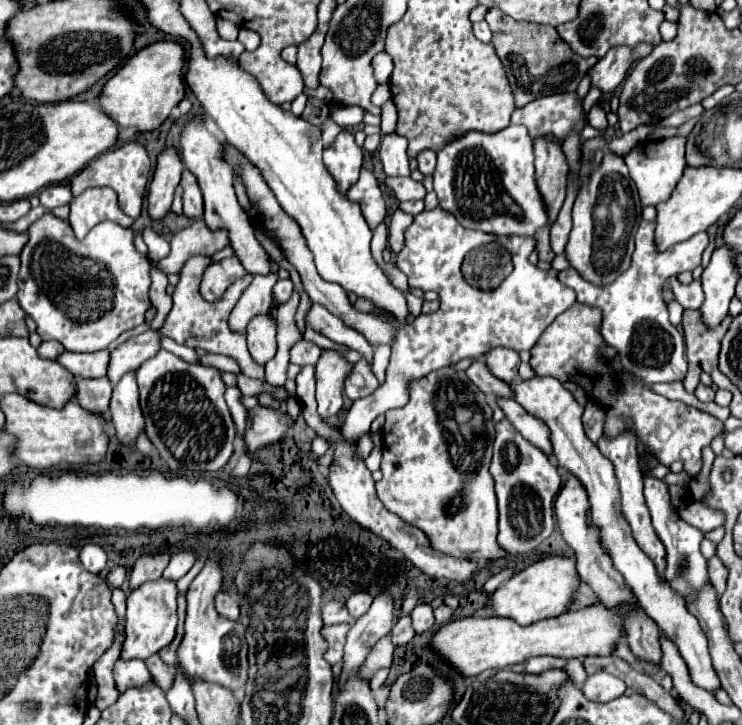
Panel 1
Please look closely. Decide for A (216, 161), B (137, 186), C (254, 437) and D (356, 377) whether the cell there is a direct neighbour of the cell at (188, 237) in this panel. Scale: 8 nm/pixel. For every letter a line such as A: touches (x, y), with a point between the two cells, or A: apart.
A: touches (216, 230)
B: apart
C: apart
D: apart

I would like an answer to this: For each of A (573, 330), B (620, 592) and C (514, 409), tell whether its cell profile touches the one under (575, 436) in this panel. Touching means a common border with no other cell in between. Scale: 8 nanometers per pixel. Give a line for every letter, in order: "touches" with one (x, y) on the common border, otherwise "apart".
A: touches (552, 376)
B: touches (597, 538)
C: touches (539, 419)

